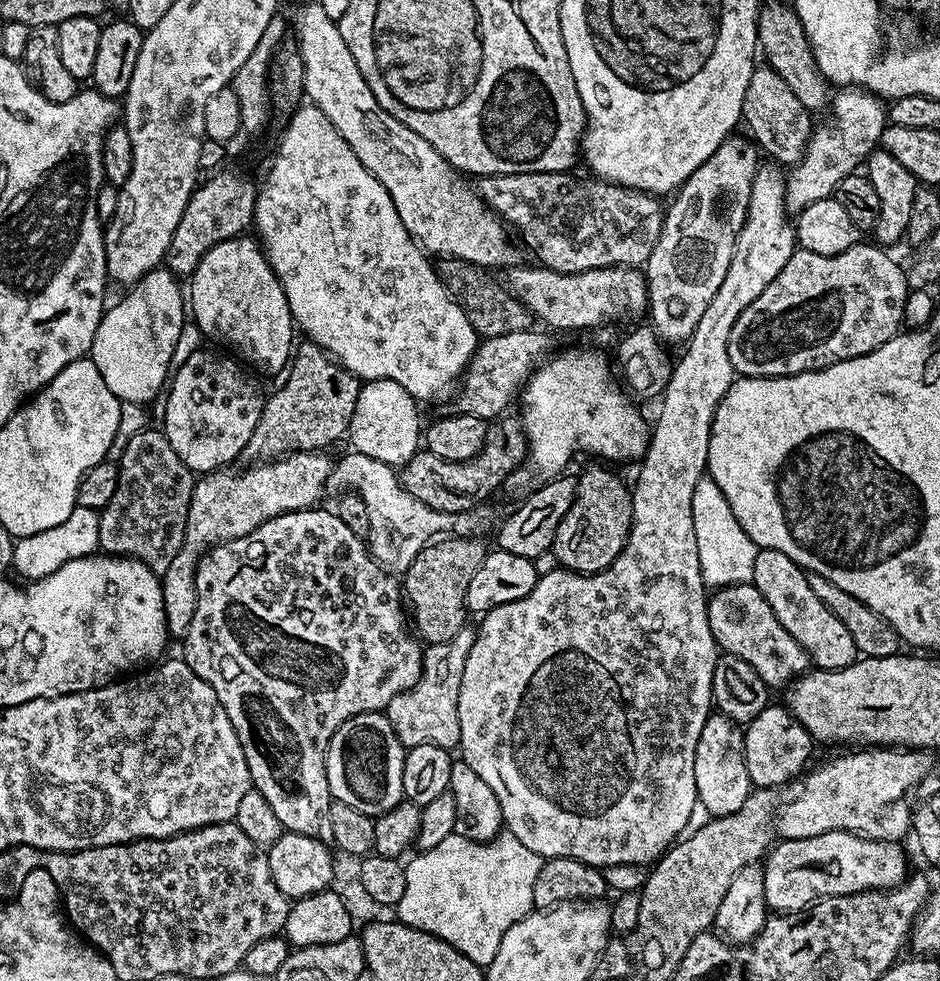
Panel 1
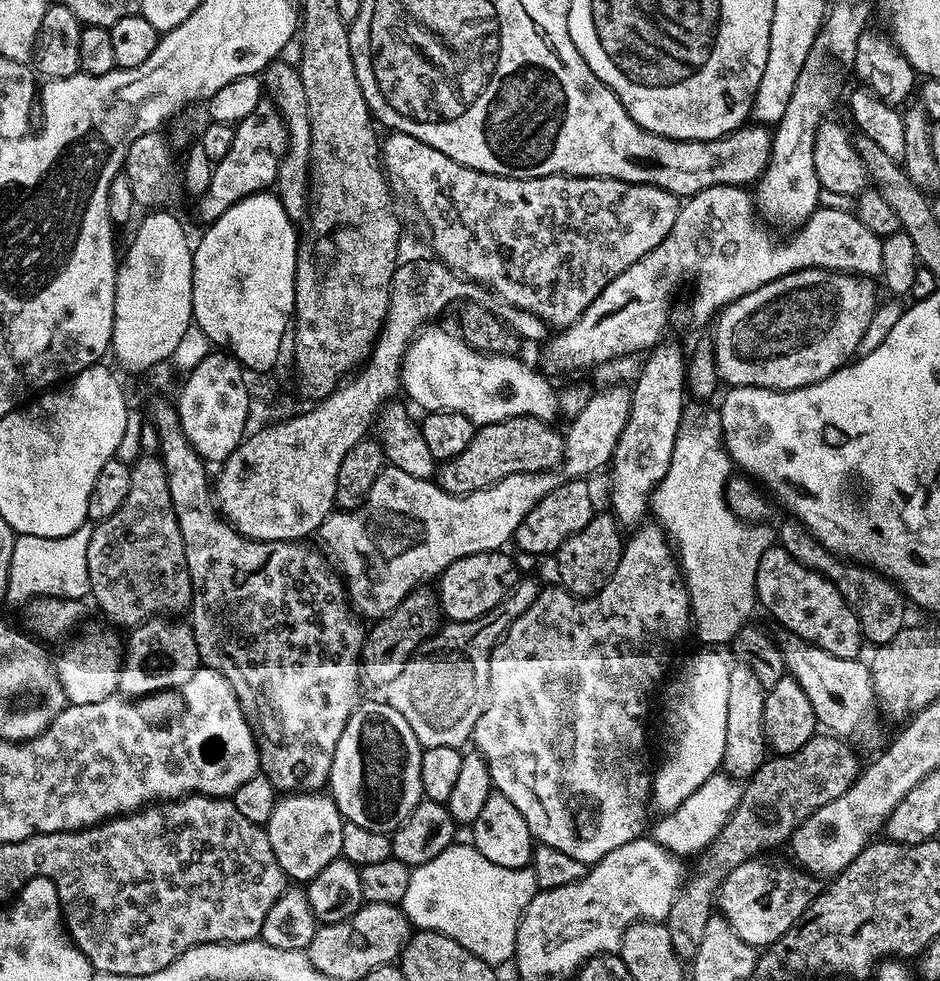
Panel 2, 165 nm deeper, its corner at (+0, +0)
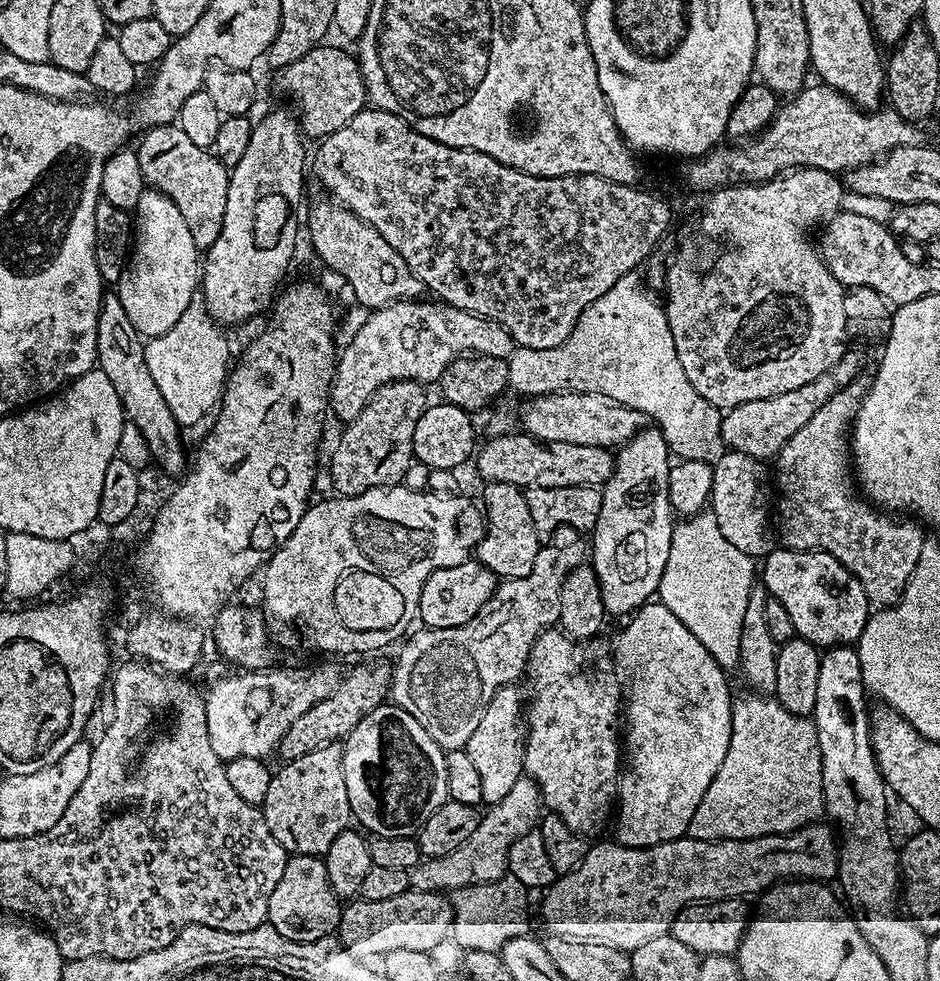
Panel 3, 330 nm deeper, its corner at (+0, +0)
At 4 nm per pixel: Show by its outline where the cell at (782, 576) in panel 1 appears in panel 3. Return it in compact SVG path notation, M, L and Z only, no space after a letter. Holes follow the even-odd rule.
M776 546L763 557L762 583L769 597L782 602L790 614L799 639L821 650L839 644L852 646L859 641L870 615L868 595L862 590L862 582L829 552L796 552L793 548Z

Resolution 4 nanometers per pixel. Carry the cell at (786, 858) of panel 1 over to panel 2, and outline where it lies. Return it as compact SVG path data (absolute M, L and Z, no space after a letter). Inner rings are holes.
M753 858L736 864L720 883L714 901L719 915L734 926L734 934L750 947L767 950L814 902L822 890L822 884L811 872L804 871L795 863L767 864L764 858Z

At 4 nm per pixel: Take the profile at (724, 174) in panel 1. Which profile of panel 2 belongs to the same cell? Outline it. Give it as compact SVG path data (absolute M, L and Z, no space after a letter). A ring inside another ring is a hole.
M668 343L657 344L647 353L646 359L648 361L639 367L638 375L630 388L632 394L630 414L626 418L622 438L618 438L618 446L614 450L610 461L610 473L612 472L612 508L610 508L610 512L624 526L627 526L627 524L640 526L645 523L650 512L650 497L662 482L662 478L666 478L666 474L670 470L670 462L674 454L674 442L680 433L680 425L686 420L686 411L684 412L686 356L680 353L678 345Z

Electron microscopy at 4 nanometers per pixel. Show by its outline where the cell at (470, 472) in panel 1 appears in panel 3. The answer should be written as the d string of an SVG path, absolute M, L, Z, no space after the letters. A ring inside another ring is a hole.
M509 430L503 434L493 435L493 440L488 440L479 445L474 456L474 465L480 471L484 482L494 481L496 483L512 483L514 486L527 490L533 486L538 488L591 488L604 485L614 474L616 465L615 455L609 449L602 446L574 446L570 442L544 443L529 436L523 431Z

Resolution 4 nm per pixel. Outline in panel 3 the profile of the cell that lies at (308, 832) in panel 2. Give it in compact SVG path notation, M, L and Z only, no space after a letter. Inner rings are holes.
M339 743L327 744L318 750L310 750L310 754L302 754L302 758L287 761L284 769L273 775L262 811L266 826L270 826L270 834L278 838L285 852L323 857L330 850L330 842L349 827L353 815L346 794L343 761L343 747Z

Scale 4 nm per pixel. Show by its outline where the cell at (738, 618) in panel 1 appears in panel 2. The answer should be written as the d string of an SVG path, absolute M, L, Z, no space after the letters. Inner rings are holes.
M780 630L777 633L774 639L782 650L787 675L793 676L805 691L806 698L810 698L817 725L831 735L847 740L857 749L879 749L884 732L880 729L882 713L876 702L871 667L865 661L863 664L860 658L834 658L834 654L826 654L826 650L798 638L798 634L793 632Z

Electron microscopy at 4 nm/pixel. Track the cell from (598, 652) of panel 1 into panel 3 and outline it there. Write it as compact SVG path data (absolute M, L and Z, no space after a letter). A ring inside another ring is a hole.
M553 626L546 632L540 633L539 638L528 655L528 667L526 669L526 681L532 687L532 701L526 704L526 743L524 745L524 770L527 779L532 780L540 788L540 794L547 811L551 815L562 818L570 830L577 834L584 832L596 832L604 823L609 823L614 812L614 801L618 796L618 777L622 772L622 681L614 667L614 656L600 638L592 638L587 642L571 640L566 633L560 631L559 627Z

